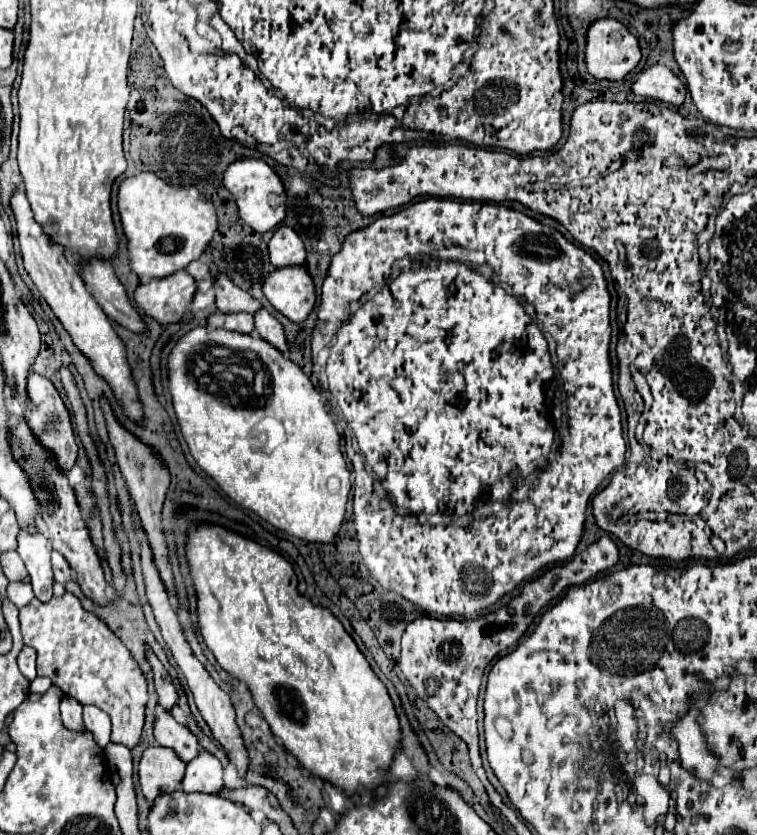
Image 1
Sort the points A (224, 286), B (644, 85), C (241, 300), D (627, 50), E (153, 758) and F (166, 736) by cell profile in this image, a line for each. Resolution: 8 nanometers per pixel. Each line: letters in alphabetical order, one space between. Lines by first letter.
A C
B
D
E
F

